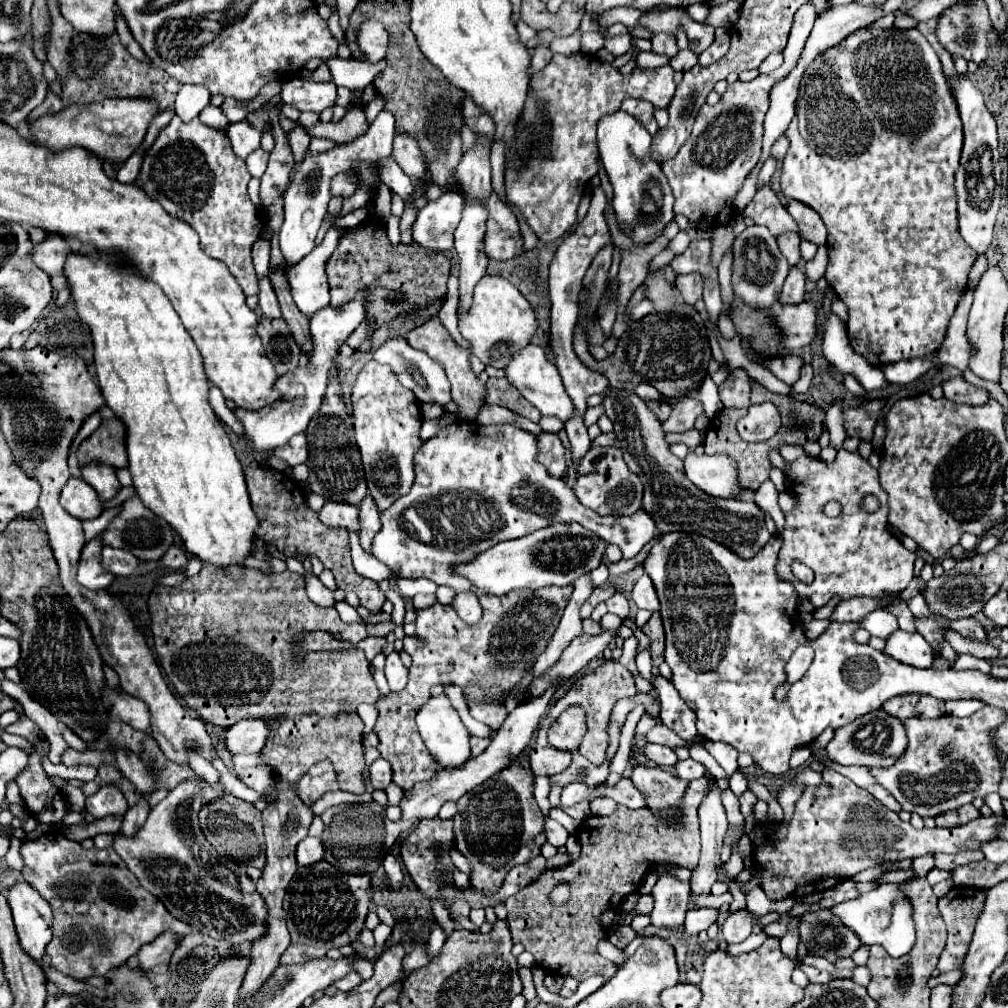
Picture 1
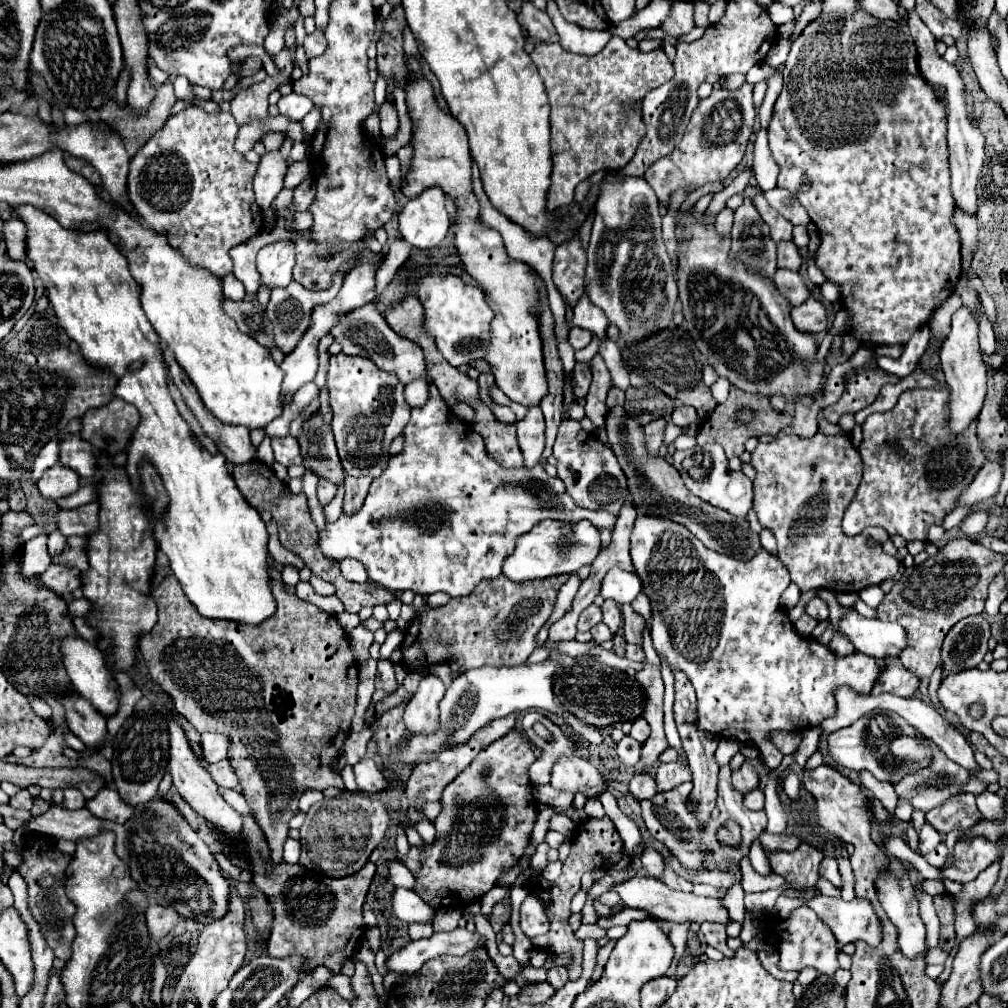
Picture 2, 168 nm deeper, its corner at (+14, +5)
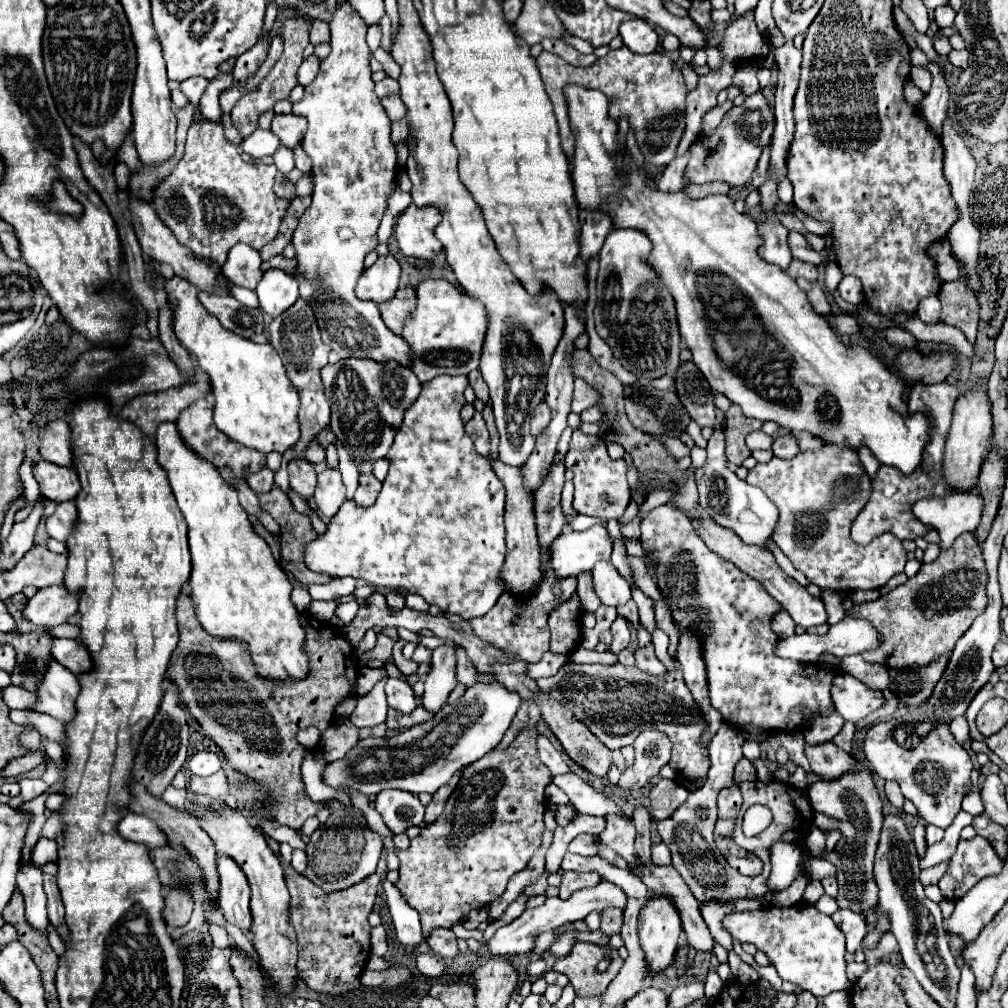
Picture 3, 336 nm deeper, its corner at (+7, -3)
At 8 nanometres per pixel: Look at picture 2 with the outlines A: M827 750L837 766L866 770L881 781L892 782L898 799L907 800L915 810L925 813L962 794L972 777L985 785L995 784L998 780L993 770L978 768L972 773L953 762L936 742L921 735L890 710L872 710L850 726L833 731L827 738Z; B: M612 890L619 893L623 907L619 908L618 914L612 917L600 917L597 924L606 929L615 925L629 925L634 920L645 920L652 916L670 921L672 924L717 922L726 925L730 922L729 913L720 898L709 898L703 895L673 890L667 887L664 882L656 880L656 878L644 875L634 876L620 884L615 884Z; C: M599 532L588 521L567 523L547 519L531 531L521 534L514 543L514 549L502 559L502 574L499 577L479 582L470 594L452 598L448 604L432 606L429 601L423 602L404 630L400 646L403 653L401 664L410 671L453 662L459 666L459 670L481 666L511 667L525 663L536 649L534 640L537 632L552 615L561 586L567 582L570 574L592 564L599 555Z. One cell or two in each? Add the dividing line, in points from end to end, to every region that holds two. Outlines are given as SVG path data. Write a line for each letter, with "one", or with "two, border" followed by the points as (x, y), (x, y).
A: two, border (924, 737), (921, 740), (929, 748), (930, 753), (928, 763), (904, 773), (893, 783)
B: two, border (623, 907), (643, 908), (648, 911), (650, 916)
C: two, border (502, 574), (516, 582), (542, 580), (545, 577), (563, 573), (568, 575)

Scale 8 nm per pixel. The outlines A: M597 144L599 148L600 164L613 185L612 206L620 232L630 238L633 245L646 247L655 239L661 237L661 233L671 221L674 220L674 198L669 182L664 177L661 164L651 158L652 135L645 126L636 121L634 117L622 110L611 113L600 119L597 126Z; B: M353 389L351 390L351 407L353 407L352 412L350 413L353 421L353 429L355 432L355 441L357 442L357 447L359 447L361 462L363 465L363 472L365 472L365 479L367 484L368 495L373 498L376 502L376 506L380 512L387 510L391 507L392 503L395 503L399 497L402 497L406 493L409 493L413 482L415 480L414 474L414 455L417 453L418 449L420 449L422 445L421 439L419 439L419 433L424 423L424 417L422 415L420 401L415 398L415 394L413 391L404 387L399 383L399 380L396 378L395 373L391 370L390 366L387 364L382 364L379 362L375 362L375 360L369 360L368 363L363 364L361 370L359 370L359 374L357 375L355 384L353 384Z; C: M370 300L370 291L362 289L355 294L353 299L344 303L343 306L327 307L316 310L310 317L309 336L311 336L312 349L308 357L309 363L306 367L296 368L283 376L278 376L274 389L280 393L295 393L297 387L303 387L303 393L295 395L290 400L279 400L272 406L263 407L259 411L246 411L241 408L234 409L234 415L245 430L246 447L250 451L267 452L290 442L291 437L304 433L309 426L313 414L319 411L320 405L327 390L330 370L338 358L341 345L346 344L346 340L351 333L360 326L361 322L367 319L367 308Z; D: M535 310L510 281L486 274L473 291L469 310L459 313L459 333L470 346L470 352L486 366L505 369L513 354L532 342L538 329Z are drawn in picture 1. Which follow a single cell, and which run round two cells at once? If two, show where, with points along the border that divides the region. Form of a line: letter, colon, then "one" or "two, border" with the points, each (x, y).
A: one
B: one
C: one
D: one

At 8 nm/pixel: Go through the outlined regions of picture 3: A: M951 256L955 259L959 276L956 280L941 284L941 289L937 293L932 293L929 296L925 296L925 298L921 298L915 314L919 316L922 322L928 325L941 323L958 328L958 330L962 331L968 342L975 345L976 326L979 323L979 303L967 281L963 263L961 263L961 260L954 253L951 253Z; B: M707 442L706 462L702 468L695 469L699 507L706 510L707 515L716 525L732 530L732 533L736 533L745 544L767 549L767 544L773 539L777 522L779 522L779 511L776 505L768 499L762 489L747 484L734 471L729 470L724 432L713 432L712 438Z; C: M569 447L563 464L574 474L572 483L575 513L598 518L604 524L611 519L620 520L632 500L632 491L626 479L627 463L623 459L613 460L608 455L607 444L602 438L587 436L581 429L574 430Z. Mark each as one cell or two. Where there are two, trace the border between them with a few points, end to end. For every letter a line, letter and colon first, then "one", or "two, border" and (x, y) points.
A: two, border (937, 293), (936, 295), (940, 303), (939, 322)
B: one
C: one

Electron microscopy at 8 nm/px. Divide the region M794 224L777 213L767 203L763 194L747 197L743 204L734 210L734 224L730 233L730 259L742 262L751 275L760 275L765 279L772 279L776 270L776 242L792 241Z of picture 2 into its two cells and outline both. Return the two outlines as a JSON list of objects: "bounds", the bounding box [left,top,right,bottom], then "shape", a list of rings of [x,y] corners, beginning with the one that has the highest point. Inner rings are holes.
[{"bounds":[750,193,794,241],"shape":[[[758,193],[756,196],[751,196],[750,202],[755,206],[757,213],[761,215],[761,219],[769,226],[772,241],[792,241],[794,224],[777,213],[777,210],[767,203],[763,194]]]},{"bounds":[730,197,778,280],"shape":[[[749,197],[734,210],[730,237],[730,259],[742,262],[749,274],[771,280],[778,270],[776,242],[770,238],[769,226],[761,219]]]}]

